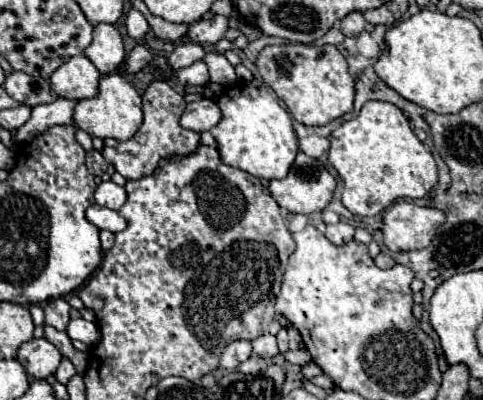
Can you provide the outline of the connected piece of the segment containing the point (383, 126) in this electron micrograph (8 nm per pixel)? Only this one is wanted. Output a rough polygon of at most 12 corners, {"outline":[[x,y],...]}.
{"outline":[[371,100],[329,136],[343,206],[423,198],[437,164],[403,112]]}

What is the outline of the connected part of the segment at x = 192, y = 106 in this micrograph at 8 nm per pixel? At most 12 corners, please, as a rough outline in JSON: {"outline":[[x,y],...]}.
{"outline":[[203,98],[189,102],[181,126],[211,130],[221,120],[219,106]]}

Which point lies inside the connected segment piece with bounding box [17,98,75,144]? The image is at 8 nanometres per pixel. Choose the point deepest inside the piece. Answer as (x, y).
(44, 116)

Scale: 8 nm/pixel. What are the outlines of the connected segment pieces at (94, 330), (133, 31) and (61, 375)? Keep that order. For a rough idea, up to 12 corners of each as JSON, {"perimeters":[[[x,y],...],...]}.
{"perimeters":[[[83,318],[69,322],[67,336],[91,348],[99,344],[97,324]],[[141,12],[127,14],[127,34],[139,40],[149,30]],[[67,358],[61,360],[57,382],[67,384],[75,376],[75,368]]]}

